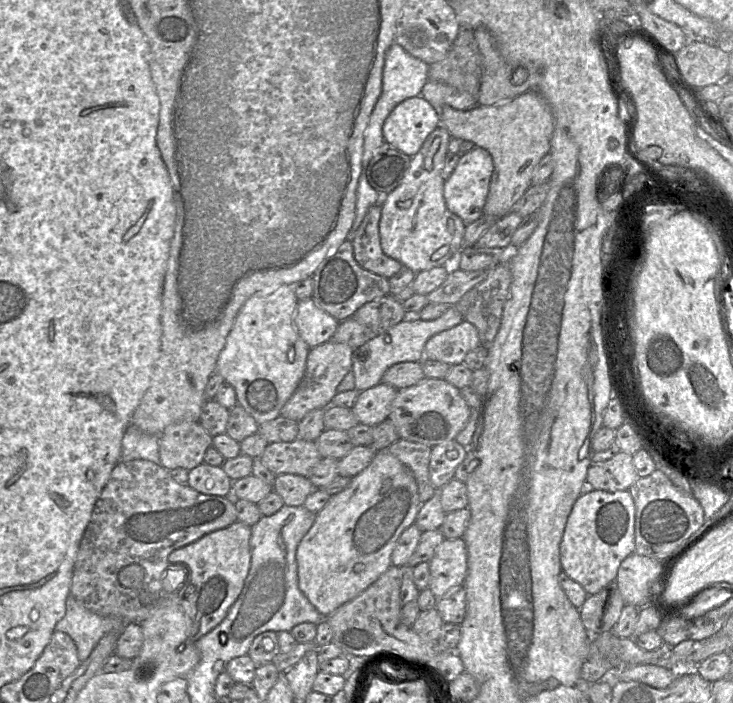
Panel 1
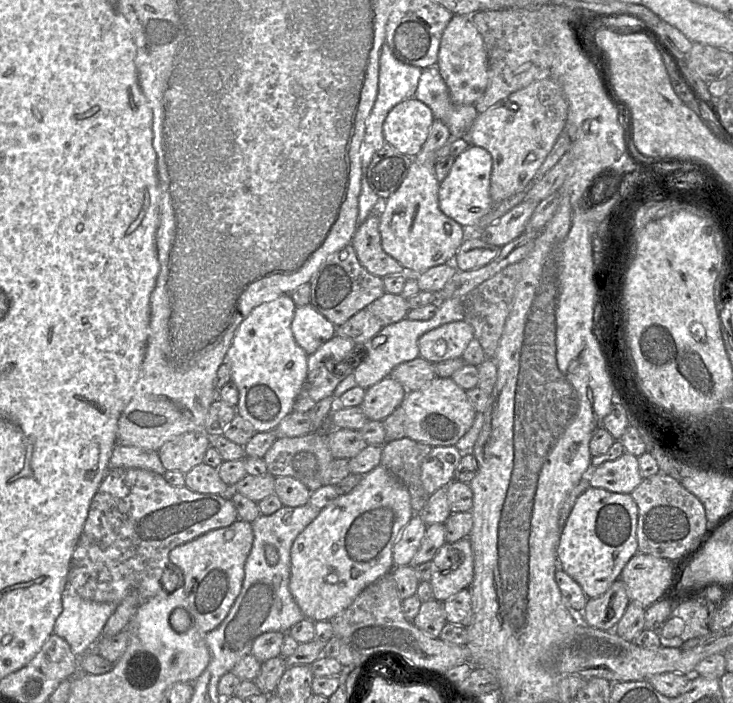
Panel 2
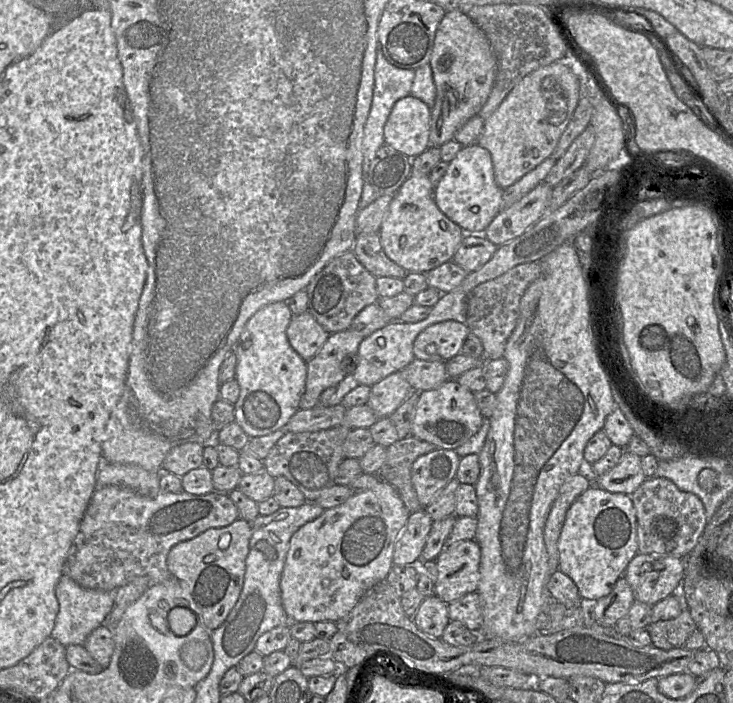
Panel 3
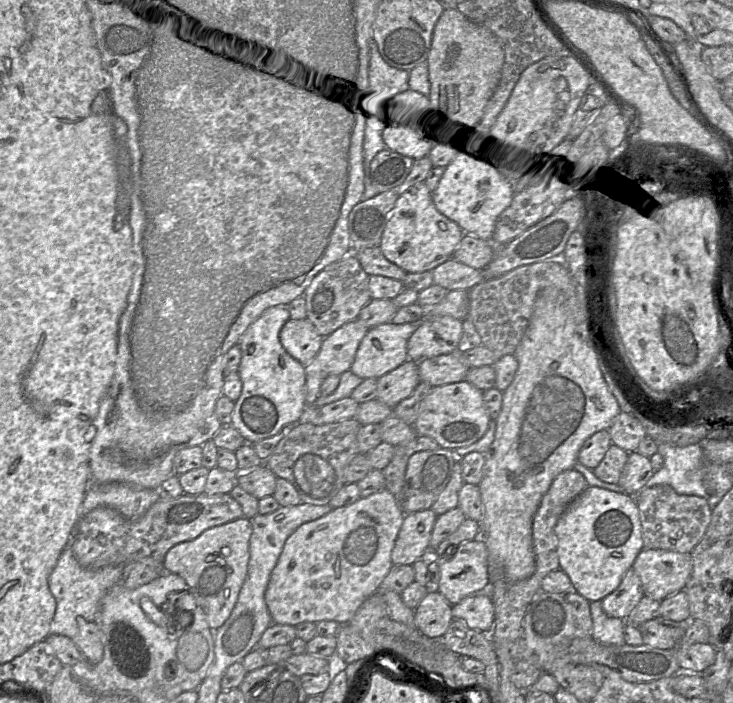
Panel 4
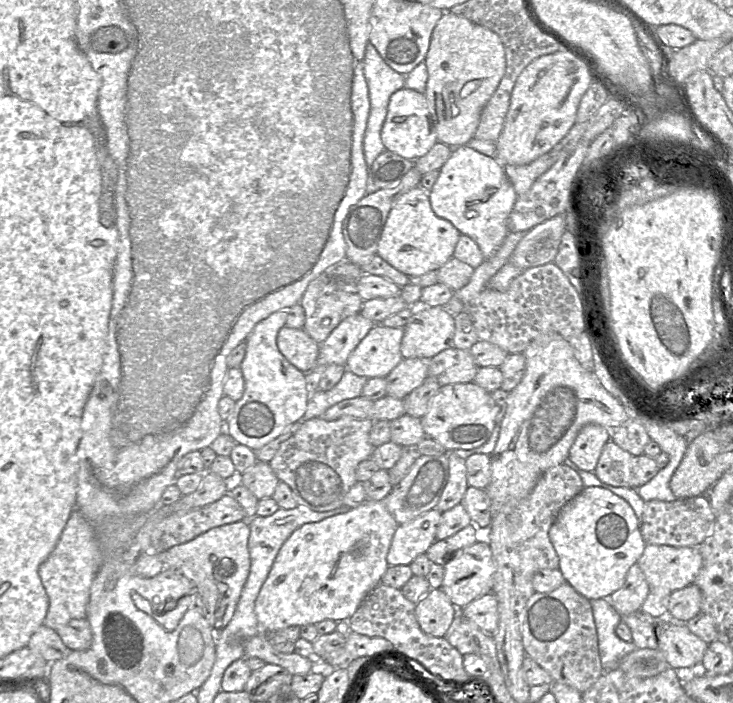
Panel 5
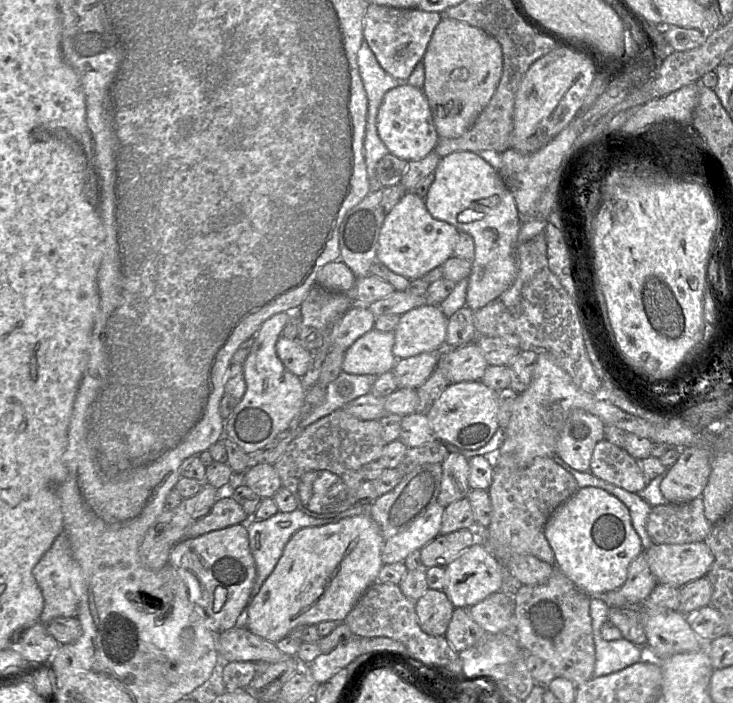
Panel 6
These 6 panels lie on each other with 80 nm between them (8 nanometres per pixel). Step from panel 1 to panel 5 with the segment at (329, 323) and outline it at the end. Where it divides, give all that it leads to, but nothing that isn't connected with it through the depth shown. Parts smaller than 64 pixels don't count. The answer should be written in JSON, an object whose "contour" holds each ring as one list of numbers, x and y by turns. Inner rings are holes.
{"contour":[[283,326,277,335,277,347,283,356,301,372,309,373,317,365,320,344,303,328]]}

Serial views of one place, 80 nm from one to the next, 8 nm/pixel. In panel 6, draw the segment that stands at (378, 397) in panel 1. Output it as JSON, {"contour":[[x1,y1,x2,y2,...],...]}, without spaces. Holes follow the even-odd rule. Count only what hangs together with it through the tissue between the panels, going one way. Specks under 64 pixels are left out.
{"contour":[[426,352,399,359,393,367,398,389,417,389,421,386,437,367,441,352]]}

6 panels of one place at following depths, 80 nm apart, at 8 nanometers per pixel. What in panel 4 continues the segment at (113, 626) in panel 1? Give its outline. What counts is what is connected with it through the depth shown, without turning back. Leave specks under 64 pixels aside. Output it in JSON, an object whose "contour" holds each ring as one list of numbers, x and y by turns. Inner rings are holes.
{"contour":[[71,545,65,547,48,578,49,589,56,601,56,611,50,624,50,634,63,635,73,639,77,635,80,625,87,621,97,621,104,595,115,584,121,583,124,565,126,564,89,569,78,563]]}

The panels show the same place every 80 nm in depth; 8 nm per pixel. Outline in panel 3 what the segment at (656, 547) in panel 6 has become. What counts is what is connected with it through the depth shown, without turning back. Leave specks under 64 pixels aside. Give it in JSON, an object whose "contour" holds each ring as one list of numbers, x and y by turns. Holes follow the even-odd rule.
{"contour":[[638,553,628,564,623,577,629,583,635,601,655,605,666,597,678,593,685,574,685,558]]}

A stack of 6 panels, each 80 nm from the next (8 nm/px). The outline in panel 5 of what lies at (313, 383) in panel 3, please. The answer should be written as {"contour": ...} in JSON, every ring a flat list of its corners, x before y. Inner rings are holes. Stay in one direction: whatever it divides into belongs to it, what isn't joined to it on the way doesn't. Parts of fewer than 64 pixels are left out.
{"contour":[[361,313,345,318,320,344,317,365,345,365,349,355,375,325]]}

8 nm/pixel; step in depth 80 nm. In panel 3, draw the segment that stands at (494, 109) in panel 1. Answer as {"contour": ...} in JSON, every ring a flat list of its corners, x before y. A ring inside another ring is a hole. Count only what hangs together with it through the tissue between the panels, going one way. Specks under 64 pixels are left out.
{"contour":[[557,61,542,66,516,84,494,113,484,120,481,137,476,143,489,151,498,187,503,190,508,188,552,155,562,133,572,119,579,100,579,78,567,61]]}

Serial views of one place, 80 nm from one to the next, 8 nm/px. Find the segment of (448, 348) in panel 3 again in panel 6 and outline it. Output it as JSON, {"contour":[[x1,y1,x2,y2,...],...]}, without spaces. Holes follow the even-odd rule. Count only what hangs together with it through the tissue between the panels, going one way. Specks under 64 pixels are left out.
{"contour":[[424,303,400,316,394,330,397,360,446,348,448,318,436,304]]}

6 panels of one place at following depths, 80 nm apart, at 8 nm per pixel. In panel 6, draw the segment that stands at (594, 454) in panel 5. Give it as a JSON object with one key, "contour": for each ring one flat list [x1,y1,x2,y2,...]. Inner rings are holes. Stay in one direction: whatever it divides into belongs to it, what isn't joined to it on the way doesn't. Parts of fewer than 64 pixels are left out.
{"contour":[[573,410,560,432,555,455,579,472,590,471,595,445,604,439,604,424,593,414]]}

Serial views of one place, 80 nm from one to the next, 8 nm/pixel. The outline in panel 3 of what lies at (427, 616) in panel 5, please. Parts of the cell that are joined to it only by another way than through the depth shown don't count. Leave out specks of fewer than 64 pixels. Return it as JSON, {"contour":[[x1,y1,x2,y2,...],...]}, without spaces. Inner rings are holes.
{"contour":[[436,595,426,597,412,619,418,629,428,636,441,638,450,622,448,604]]}

